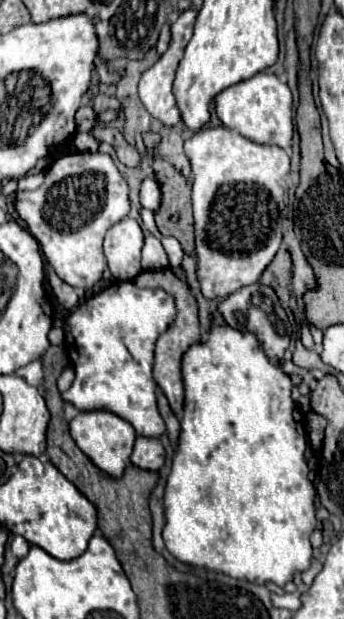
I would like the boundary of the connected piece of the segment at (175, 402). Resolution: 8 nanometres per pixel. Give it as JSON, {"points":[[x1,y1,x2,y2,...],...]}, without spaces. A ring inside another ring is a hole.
{"points":[[161,269,161,271,143,271,135,277,135,285,137,287,159,287,165,293,169,293,175,299,177,305,177,319,175,325,169,327,169,331,165,331,159,339,157,339,157,347,155,347,155,365,153,365,153,379,157,381,157,385,163,389,163,393,169,399,169,405,173,409,173,413,177,417,181,417,183,411,183,379,181,379,181,357,183,353,201,341,201,329,199,329,199,317,197,317,197,301,191,295,187,283,181,283,171,269]]}

